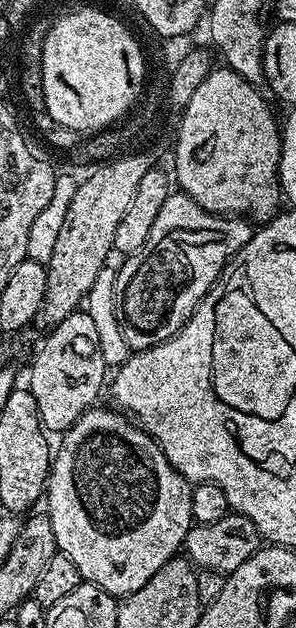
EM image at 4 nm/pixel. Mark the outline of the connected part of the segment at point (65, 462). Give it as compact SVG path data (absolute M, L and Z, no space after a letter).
M94 406L87 409L60 437L61 445L58 448L56 445L55 451L51 456L49 482L43 500L46 505L49 503L47 515L51 522L51 530L55 530L58 553L71 558L71 562L75 562L75 570L79 570L84 583L99 586L107 594L111 594L115 598L124 598L130 596L135 590L147 586L147 582L155 574L155 570L159 570L159 566L163 566L170 558L182 551L189 529L195 523L193 511L191 510L191 494L193 493L194 485L185 480L183 474L179 474L179 470L175 470L175 466L171 466L171 462L167 462L163 450L151 439L144 428L134 423L128 415L122 414L112 407L109 408Z

